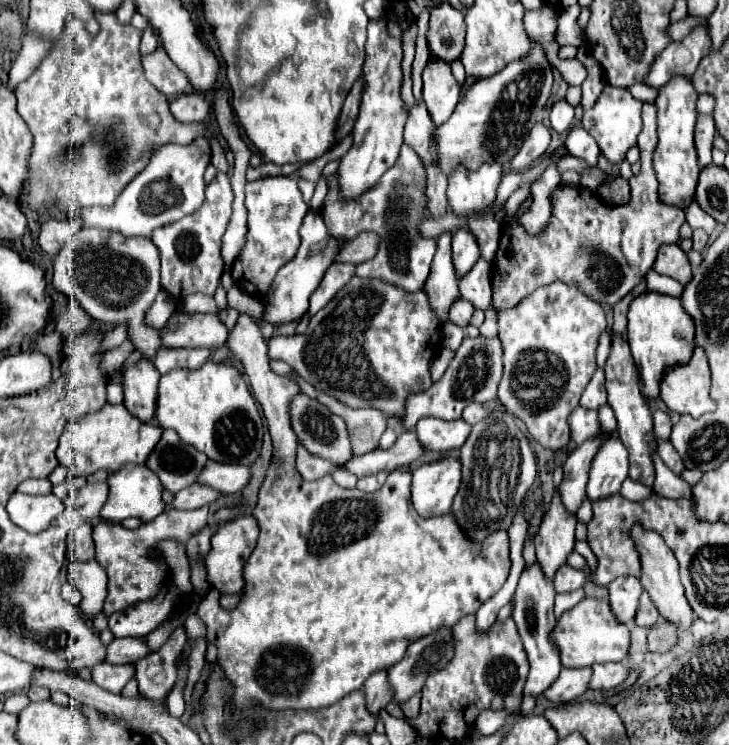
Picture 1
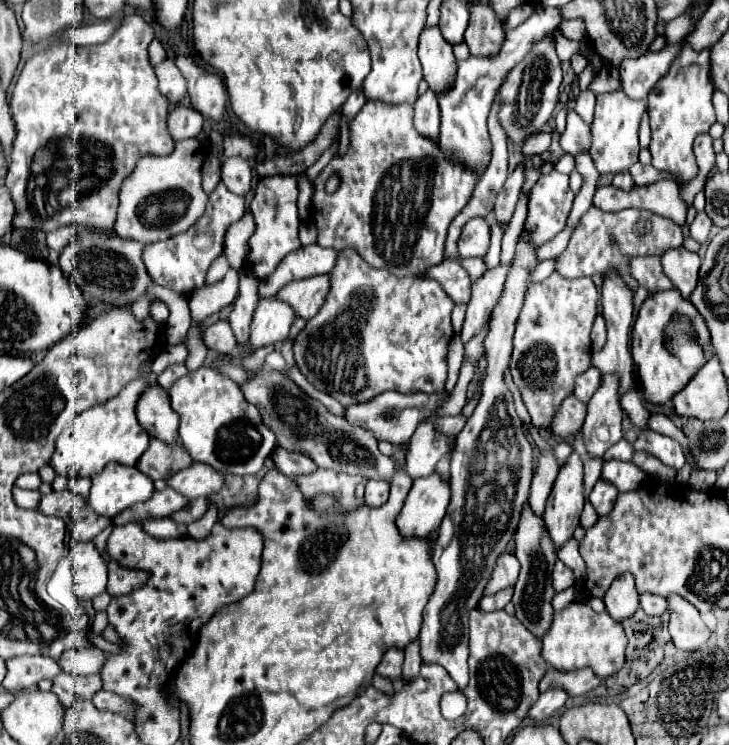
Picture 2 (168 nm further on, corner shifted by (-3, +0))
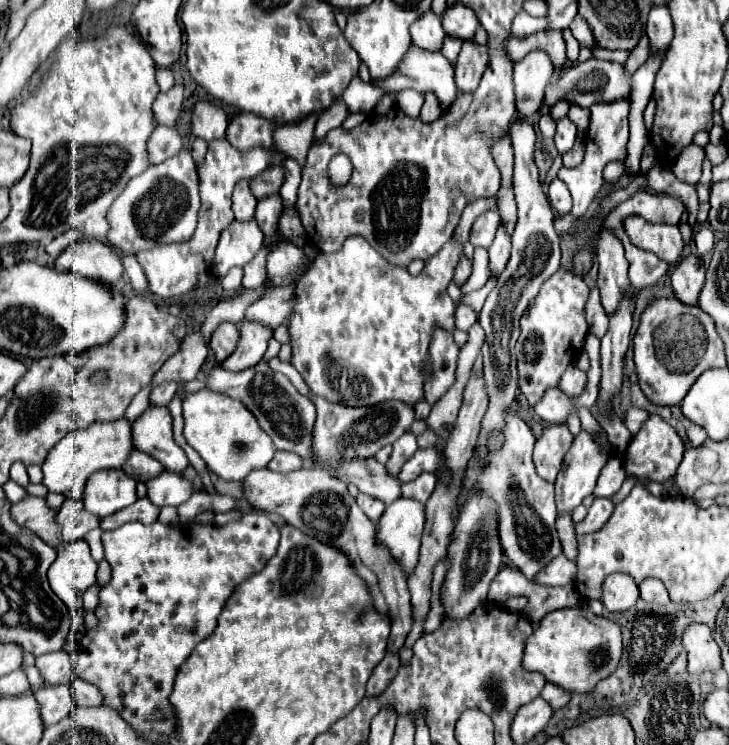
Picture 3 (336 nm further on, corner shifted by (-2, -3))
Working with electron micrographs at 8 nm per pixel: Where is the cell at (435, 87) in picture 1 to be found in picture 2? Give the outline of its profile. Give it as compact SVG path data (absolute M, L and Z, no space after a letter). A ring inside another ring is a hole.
M429 26L419 36L419 60L423 78L433 92L447 90L455 80L455 56L451 44L443 38L439 26Z

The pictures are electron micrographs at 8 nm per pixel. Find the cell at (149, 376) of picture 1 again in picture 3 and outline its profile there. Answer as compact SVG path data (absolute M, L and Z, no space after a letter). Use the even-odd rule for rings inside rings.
M148 407L132 425L132 439L138 451L144 451L164 463L168 471L182 473L188 465L184 451L172 437L172 415L168 407Z

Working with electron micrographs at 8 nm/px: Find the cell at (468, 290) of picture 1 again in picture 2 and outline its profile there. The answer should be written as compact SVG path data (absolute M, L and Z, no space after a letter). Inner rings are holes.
M463 258L461 266L465 266L465 270L469 272L471 280L477 280L479 276L485 274L485 264L481 262L481 258Z

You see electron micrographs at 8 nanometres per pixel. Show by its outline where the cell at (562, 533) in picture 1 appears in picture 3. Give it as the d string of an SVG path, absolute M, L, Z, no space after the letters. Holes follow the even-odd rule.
M582 431L574 439L570 451L564 457L564 463L562 463L562 469L560 469L558 477L556 477L556 483L554 483L556 485L556 509L558 509L558 515L564 515L564 513L574 511L582 503L584 497L592 495L594 485L596 485L596 479L598 479L598 473L604 467L604 463L608 461L608 457L610 457L610 453L608 451L602 451L594 443L594 437L592 435L588 435L588 433Z

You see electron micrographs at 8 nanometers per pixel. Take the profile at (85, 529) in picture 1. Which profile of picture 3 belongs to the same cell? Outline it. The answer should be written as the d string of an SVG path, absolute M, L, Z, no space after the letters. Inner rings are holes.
M80 511L78 515L74 515L62 523L64 541L70 543L76 539L84 539L84 535L96 527L100 527L100 517L88 513L88 511Z

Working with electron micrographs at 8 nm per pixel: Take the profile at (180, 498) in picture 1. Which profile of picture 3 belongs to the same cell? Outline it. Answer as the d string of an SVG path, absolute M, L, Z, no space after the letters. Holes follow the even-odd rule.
M142 497L132 507L124 507L124 511L118 511L116 515L108 515L108 519L102 519L100 527L104 531L110 531L128 521L140 521L148 525L148 523L154 523L158 515L160 515L160 507L156 507L148 497Z

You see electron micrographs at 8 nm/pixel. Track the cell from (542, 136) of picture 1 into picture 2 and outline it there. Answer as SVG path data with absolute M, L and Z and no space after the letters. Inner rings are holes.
M523 166L515 168L515 172L509 174L509 178L505 180L503 188L497 194L493 216L503 228L507 228L513 218L513 212L515 212L515 206L519 200L519 192L521 192L521 184L523 184Z

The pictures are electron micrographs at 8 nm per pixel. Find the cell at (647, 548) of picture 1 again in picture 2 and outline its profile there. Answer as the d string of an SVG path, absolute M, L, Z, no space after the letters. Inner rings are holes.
M669 596L669 634L673 644L685 652L695 652L709 642L711 630L701 620L697 608L681 596Z

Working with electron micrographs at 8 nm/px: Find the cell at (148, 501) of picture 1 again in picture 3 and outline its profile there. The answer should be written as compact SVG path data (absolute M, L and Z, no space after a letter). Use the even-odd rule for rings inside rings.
M122 469L96 471L88 477L84 507L102 519L136 503L136 499L136 481Z

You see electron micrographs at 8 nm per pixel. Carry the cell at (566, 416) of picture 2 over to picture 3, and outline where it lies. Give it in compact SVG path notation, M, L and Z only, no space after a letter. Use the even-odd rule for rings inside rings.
M588 333L588 339L584 343L586 353L590 355L590 371L588 371L588 391L584 391L584 395L570 399L566 397L560 389L552 389L544 393L544 399L540 399L540 403L536 403L534 413L546 421L546 423L566 423L568 415L580 407L592 409L592 405L596 403L596 379L600 379L600 365L598 365L598 349L600 349L600 339L594 337L592 333Z

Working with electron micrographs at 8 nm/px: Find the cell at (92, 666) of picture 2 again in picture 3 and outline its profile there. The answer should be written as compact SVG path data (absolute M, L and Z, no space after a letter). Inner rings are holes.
M56 651L56 653L48 653L48 655L40 655L36 665L38 665L46 685L72 683L76 677L68 651Z

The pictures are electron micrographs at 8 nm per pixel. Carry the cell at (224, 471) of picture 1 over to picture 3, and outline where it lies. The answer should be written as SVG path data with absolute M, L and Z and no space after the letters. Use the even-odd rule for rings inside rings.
M164 471L164 475L158 475L156 479L148 481L148 497L158 507L172 505L178 507L180 503L186 503L194 495L192 481L184 479L180 473Z

